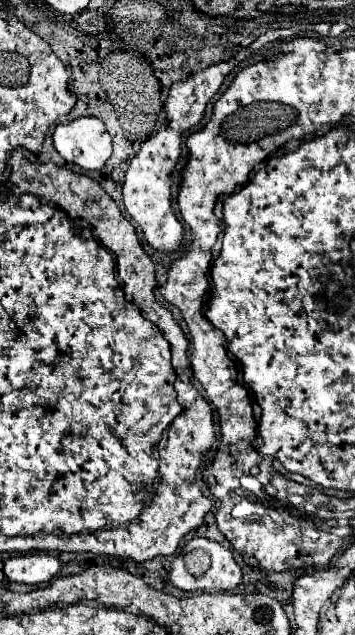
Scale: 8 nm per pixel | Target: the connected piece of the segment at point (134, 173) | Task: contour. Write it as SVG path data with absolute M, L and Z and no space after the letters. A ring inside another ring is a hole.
M231 58L227 62L219 62L201 70L199 74L191 76L185 82L173 84L167 98L167 122L159 128L155 136L147 138L141 144L141 150L135 154L135 158L129 164L123 184L123 202L129 216L143 228L147 244L157 252L173 254L179 252L183 246L185 230L183 224L175 218L175 212L171 208L171 170L181 158L183 134L201 122L209 100L219 92L225 78L239 62L241 62L239 58Z

